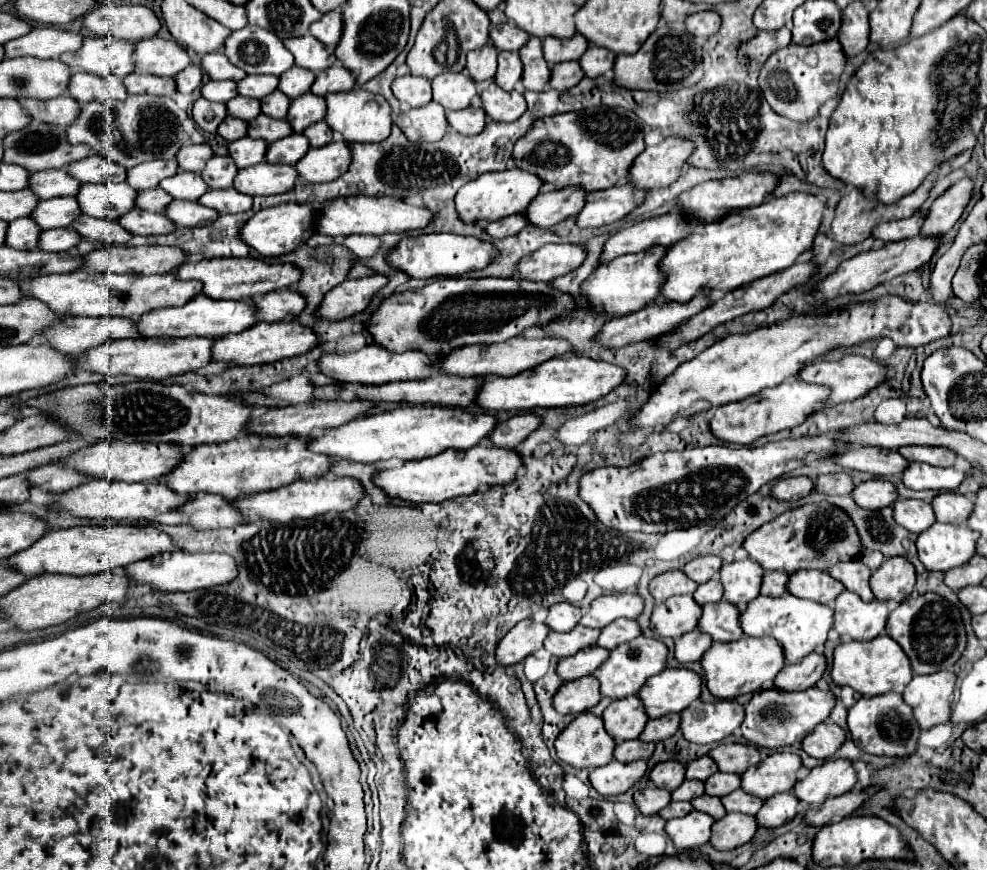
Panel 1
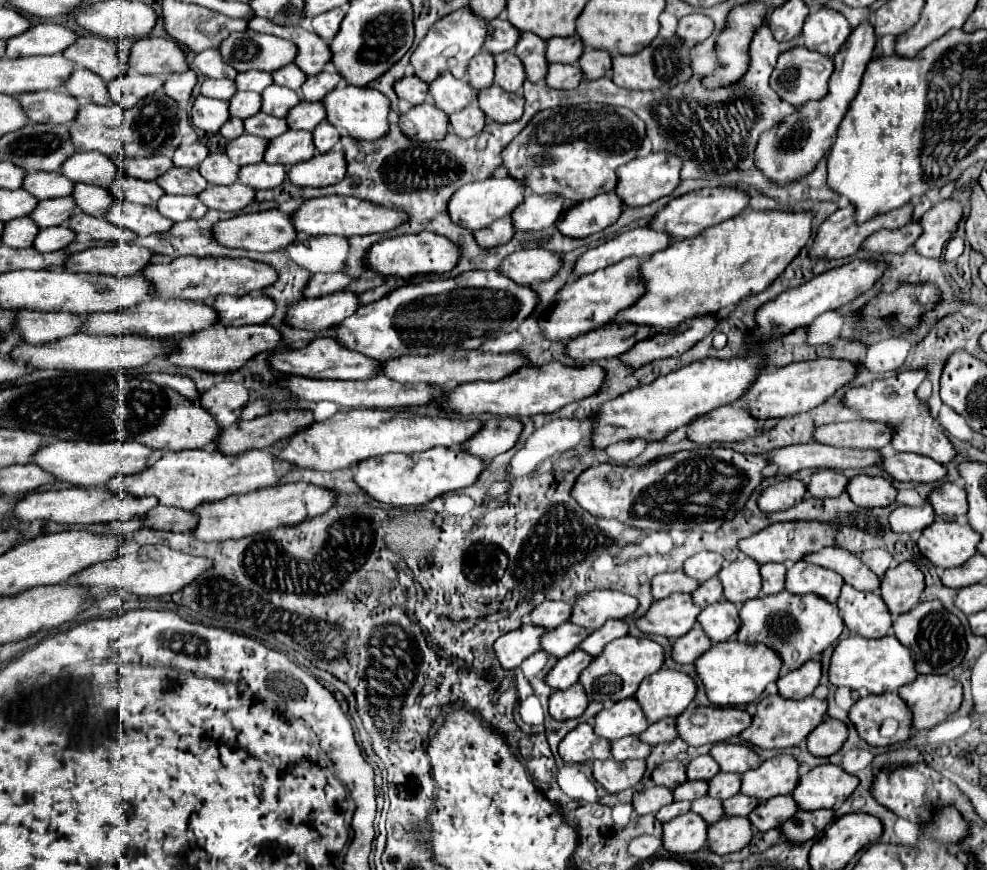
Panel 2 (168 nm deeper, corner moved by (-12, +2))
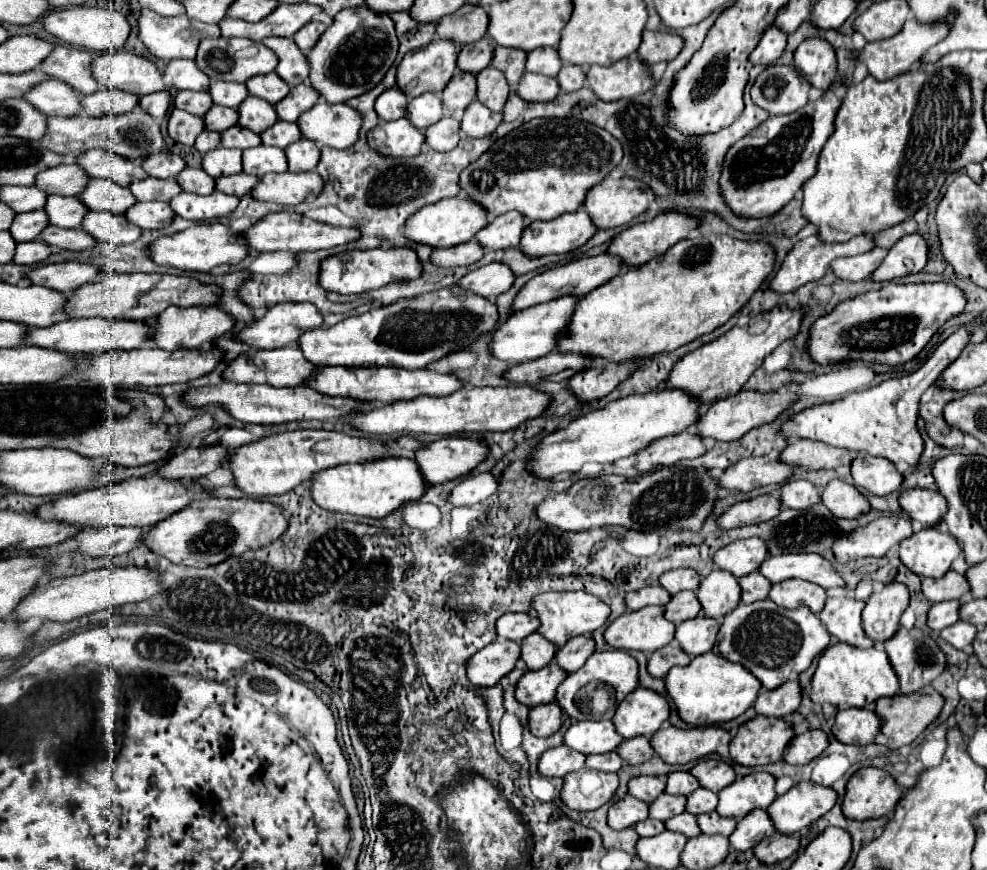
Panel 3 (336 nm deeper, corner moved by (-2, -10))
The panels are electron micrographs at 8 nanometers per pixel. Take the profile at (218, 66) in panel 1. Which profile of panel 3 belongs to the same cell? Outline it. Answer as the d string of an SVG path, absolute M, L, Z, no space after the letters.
M170 60L164 66L164 76L176 90L208 90L208 76L192 64L192 60Z

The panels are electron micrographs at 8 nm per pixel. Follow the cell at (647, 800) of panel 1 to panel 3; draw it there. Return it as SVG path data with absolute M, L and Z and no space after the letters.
M626 796L624 800L614 802L608 810L608 826L614 830L630 828L636 822L646 820L646 818L648 818L648 804L632 796Z

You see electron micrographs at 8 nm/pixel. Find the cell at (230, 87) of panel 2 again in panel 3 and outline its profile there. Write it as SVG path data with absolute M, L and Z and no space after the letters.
M178 92L174 96L174 106L194 116L204 116L204 112L208 112L208 108L212 106L212 100L208 92Z

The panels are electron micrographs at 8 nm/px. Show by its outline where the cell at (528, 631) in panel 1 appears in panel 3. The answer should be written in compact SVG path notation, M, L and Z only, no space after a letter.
M494 640L480 652L468 658L468 680L474 686L488 688L500 682L502 676L514 670L516 660L520 658L520 644L512 640Z

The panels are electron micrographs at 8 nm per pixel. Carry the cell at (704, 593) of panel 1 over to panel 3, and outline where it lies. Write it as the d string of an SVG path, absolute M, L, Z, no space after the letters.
M682 590L678 594L672 596L672 600L666 604L666 620L680 624L688 618L696 618L696 614L700 612L700 602L696 600L696 594L692 590Z

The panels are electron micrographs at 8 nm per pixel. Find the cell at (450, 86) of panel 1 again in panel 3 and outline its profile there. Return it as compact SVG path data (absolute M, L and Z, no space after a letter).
M422 94L416 96L408 102L406 108L406 118L412 122L412 126L416 126L418 130L426 130L428 126L436 124L436 120L442 118L442 104L440 104L440 96L438 94Z

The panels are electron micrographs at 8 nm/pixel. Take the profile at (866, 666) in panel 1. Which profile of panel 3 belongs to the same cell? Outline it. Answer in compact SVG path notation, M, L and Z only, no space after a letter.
M838 642L834 646L828 646L824 654L818 660L818 668L812 676L812 690L810 690L810 700L816 704L834 704L834 706L854 706L854 708L866 708L874 710L874 702L882 696L894 696L898 692L898 678L892 672L892 666L888 664L888 656L882 650L876 648L856 648L846 642Z

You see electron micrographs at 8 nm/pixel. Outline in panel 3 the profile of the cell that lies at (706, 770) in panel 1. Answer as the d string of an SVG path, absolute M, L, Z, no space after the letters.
M670 772L664 792L666 794L682 794L682 796L688 796L698 786L700 784L696 782L696 778L690 772Z

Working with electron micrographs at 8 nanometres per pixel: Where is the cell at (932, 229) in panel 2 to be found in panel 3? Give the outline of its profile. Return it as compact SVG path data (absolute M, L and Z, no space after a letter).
M920 234L900 238L890 250L882 264L874 270L874 282L890 282L914 272L920 272L928 262L928 246Z

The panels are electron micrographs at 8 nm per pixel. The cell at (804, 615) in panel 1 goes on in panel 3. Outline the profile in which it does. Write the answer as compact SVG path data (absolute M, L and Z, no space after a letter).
M766 598L756 604L740 604L724 616L716 638L716 652L730 662L744 664L764 688L772 690L804 672L814 656L826 650L828 644L830 634L820 624L818 616L808 612L808 608L800 606L786 610Z

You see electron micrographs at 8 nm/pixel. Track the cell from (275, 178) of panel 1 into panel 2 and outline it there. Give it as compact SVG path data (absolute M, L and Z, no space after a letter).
M258 162L254 166L242 166L238 180L254 190L268 190L284 184L288 180L288 172L282 164Z

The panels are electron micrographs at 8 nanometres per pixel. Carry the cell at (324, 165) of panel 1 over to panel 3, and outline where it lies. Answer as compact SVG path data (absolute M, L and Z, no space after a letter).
M282 172L282 174L268 174L258 180L258 184L252 188L250 196L260 202L274 202L274 204L286 204L296 206L304 202L306 196L318 194L324 182L316 172Z

